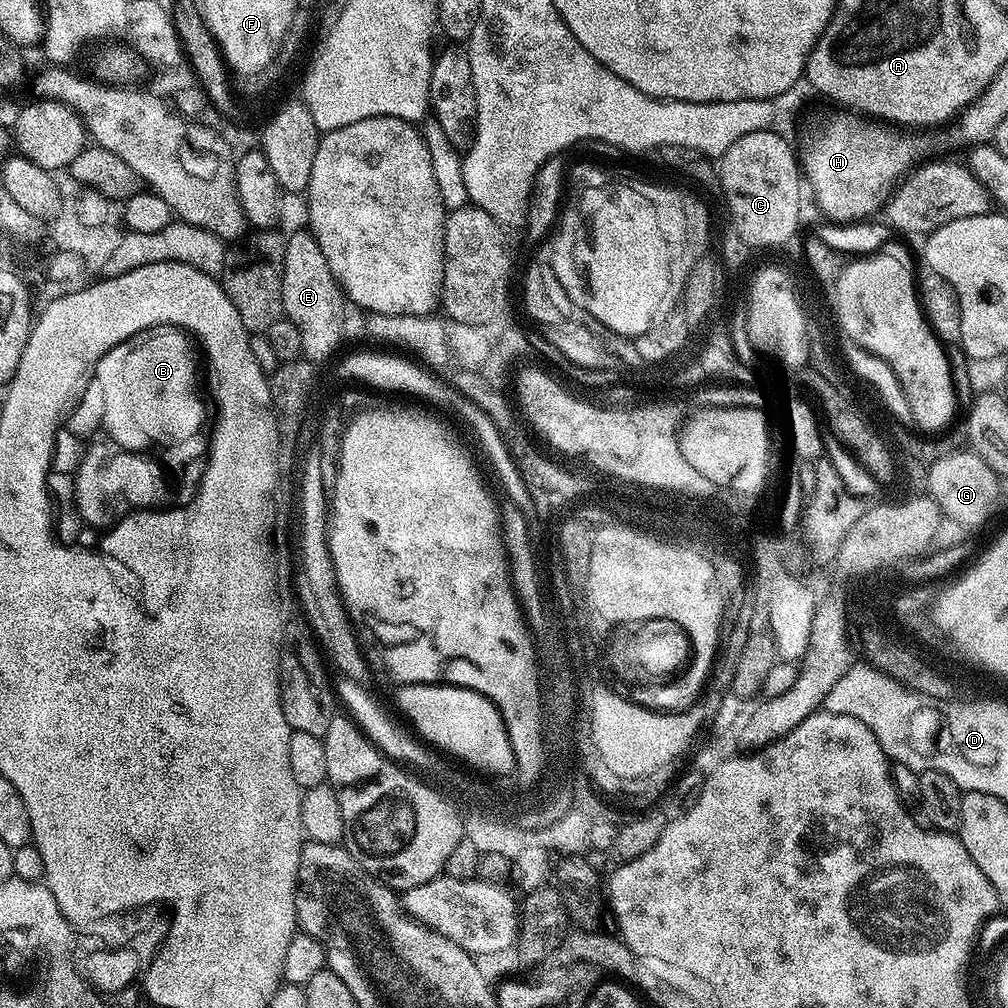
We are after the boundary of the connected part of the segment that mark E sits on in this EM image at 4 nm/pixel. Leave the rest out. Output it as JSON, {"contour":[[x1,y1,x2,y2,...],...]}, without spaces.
{"contour":[[310,230,296,232,292,237,289,235,285,239,285,262,281,282,283,315,290,322,294,322,294,326,298,326,298,335,302,338,303,359,313,362,328,359,331,361,337,355,336,347,339,346,340,339,344,336,344,304,346,305,346,297,344,289,340,287,339,282,334,278,330,265,326,263,326,258,322,258,322,246,318,246,318,242]]}

